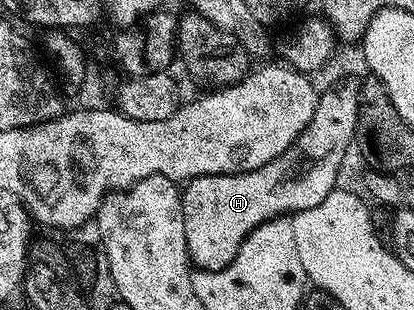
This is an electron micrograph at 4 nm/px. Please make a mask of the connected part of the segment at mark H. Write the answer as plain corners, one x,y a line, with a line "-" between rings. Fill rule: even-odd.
343,81
328,91
320,94
313,117
305,129
273,161
261,165
255,171
238,171
236,175
202,175
190,180
182,188
183,220
185,221
185,245
187,255
192,264
200,271
220,271
225,269
237,257
245,237
262,223
271,219
290,216
297,211
313,209
313,205
321,205
331,191
336,190
338,170
341,169
341,159
345,157
348,146
356,142
355,130
359,120
359,89
358,86

